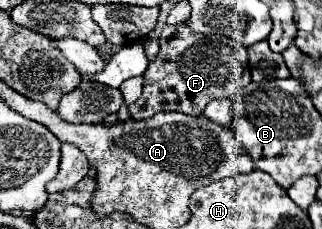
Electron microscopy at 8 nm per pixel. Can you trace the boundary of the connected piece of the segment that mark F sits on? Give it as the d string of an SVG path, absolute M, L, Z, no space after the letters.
M185 24L165 26L159 36L159 44L159 56L145 70L143 96L129 106L133 120L147 120L157 112L167 110L183 112L189 116L201 116L207 102L215 98L229 98L239 88L251 82L247 50L241 44L211 42L207 36L189 32Z

